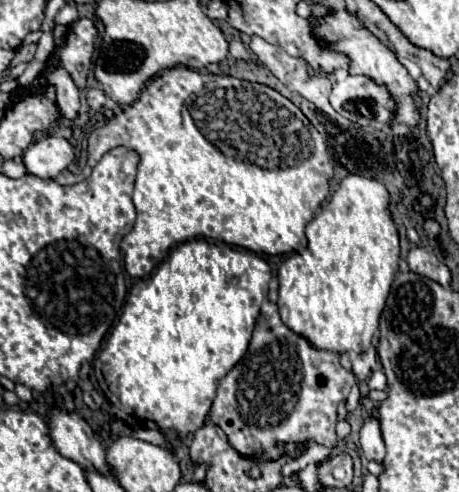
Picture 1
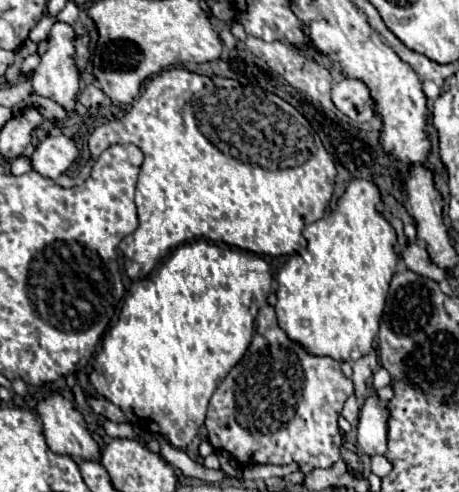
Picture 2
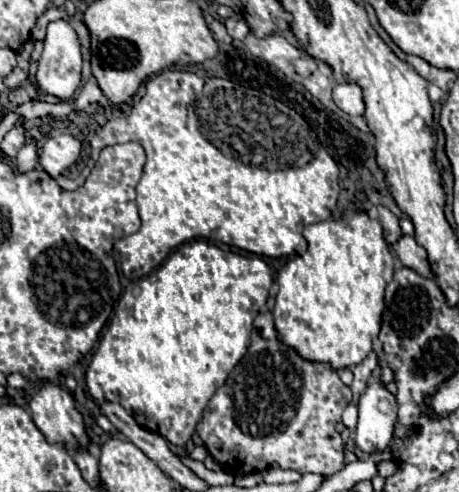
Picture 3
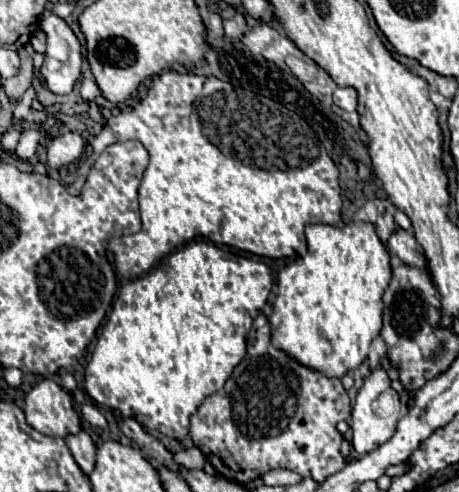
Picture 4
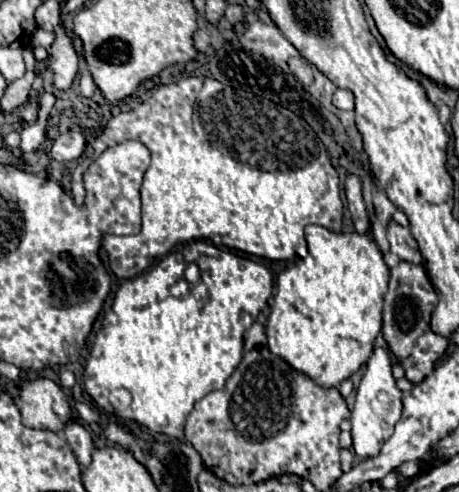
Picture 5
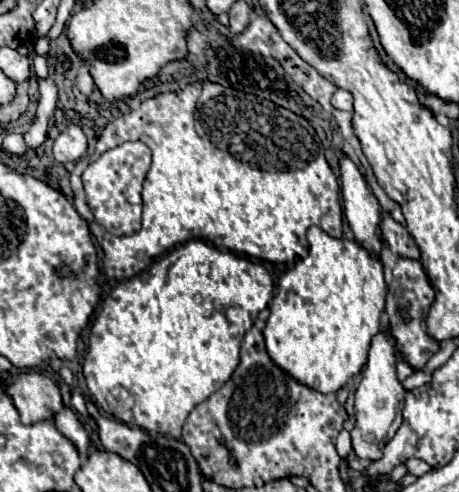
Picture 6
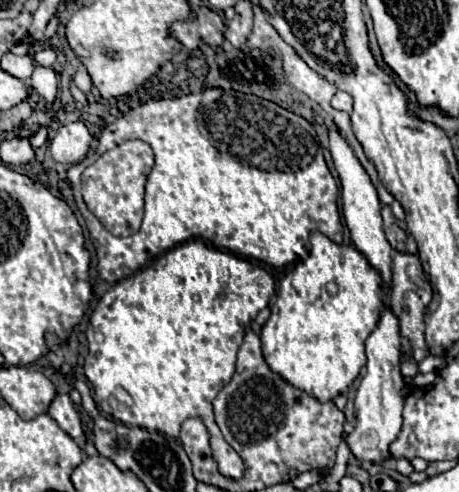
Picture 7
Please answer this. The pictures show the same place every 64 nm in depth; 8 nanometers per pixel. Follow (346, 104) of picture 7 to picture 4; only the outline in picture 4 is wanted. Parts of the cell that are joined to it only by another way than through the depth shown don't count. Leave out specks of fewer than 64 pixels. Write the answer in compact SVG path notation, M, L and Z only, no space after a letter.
M336 88L334 104L346 112L356 110L356 90L354 88Z

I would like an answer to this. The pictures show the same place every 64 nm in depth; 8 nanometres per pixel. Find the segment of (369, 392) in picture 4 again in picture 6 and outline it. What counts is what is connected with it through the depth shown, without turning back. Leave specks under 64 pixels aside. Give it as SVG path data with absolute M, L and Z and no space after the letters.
M382 330L372 338L368 364L362 374L362 382L356 390L356 402L354 402L356 426L352 430L352 448L358 458L372 460L372 462L382 458L384 446L388 444L388 440L392 440L392 436L402 424L404 396L406 390L396 376L396 340L392 334Z

